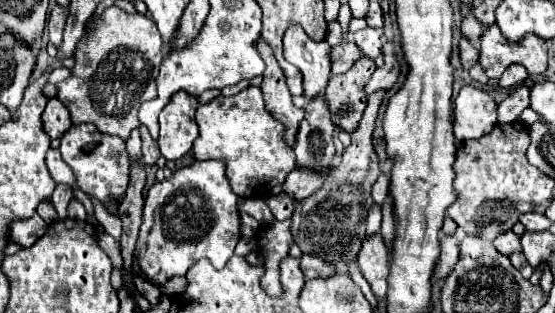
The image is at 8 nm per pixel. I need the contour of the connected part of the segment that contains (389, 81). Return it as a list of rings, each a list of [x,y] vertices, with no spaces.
[[[386,51],[382,57],[382,65],[376,67],[372,79],[366,83],[366,95],[374,93],[378,89],[390,89],[398,77],[400,77],[400,63],[396,59],[396,53]]]

